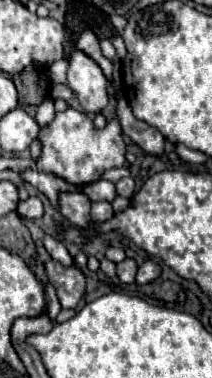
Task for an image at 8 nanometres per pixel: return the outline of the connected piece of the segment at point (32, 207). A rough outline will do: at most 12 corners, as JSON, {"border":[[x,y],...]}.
{"border":[[40,198],[20,202],[18,214],[24,218],[40,218],[44,206]]}

